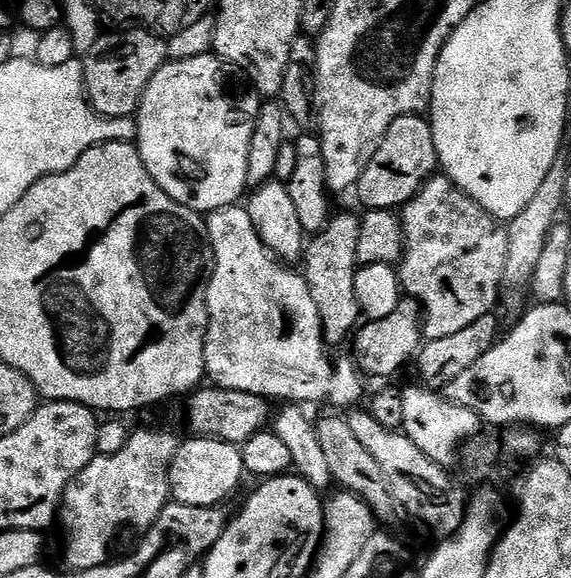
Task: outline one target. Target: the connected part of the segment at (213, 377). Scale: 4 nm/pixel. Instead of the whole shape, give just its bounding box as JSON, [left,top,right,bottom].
[204,205,334,405]

